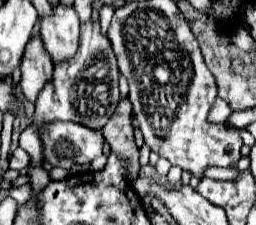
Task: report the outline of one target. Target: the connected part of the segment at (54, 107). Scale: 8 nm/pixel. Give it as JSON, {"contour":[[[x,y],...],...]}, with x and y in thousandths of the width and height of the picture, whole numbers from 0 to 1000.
{"contour":[[[336,93],[313,129],[313,218],[281,271],[211,280],[203,360],[172,378],[156,431],[141,440],[141,493],[125,556],[113,556],[74,609],[74,653],[125,698],[117,742],[117,822],[125,840],[156,849],[195,813],[195,764],[164,742],[164,627],[152,604],[152,564],[195,538],[344,538],[344,573],[398,573],[422,547],[422,520],[453,493],[469,449],[461,422],[461,289],[453,244],[438,236],[438,200],[414,147],[391,138],[391,93]]]}

